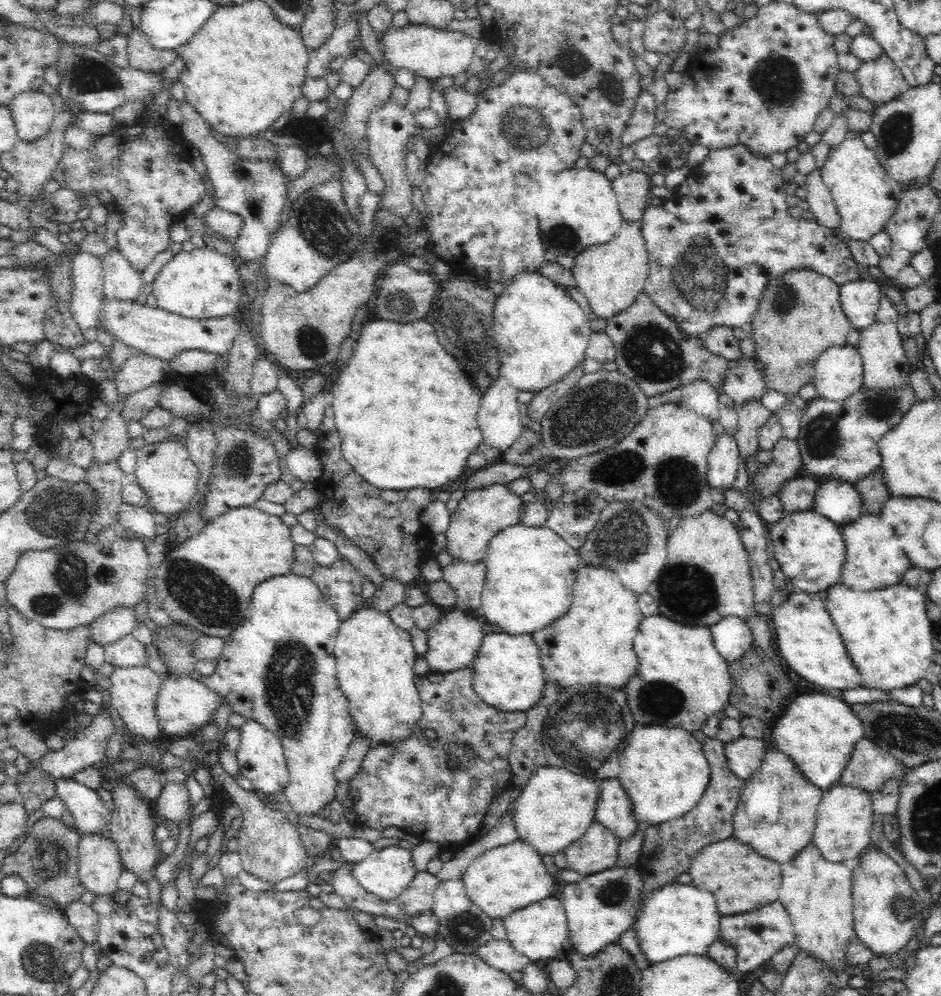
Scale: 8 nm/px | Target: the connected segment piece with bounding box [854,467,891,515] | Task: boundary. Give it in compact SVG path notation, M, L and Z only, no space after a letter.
M880 467L868 474L866 478L856 482L854 486L858 490L863 510L866 513L879 515L879 510L891 498L888 495L888 489L886 489L886 483L884 483L884 476Z

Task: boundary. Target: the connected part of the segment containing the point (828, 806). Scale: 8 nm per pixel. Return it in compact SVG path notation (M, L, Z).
M836 782L823 791L823 797L817 808L813 845L828 861L851 864L858 860L870 843L873 806L868 792Z

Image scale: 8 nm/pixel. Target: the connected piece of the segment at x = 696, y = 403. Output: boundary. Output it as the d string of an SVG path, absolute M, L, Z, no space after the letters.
M695 380L681 387L681 400L690 410L707 416L713 423L720 418L720 404L724 397L710 382Z

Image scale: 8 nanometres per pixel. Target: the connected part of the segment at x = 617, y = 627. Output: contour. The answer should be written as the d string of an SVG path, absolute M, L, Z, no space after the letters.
M580 562L573 594L571 608L566 614L531 634L538 647L545 680L551 682L560 694L564 690L578 691L588 686L608 686L612 690L622 690L634 678L634 672L638 668L636 656L632 652L632 642L642 620L637 598L624 589L621 580L609 568L583 562Z

